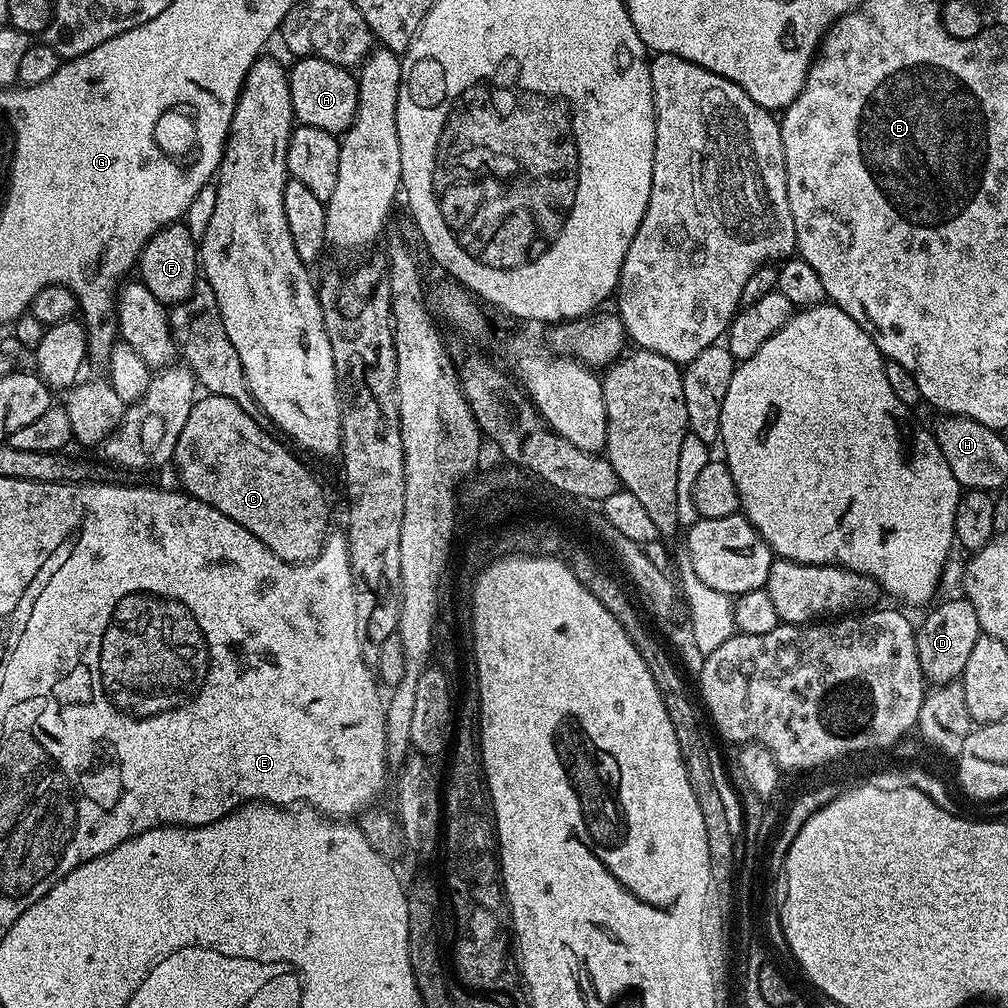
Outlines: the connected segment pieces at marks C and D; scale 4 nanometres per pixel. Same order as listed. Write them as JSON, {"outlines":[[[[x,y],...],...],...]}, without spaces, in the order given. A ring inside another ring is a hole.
{"outlines":[[[[201,395],[193,404],[190,410],[190,418],[186,418],[186,426],[182,426],[182,434],[178,434],[178,446],[174,457],[174,465],[176,464],[176,472],[180,475],[183,491],[189,496],[196,496],[202,502],[206,502],[210,506],[214,506],[214,510],[218,510],[222,514],[226,514],[226,518],[230,518],[234,522],[238,522],[246,530],[250,530],[250,534],[254,534],[254,538],[258,538],[269,550],[278,558],[282,558],[291,564],[305,564],[308,560],[312,560],[324,548],[324,538],[330,531],[328,525],[328,502],[324,498],[324,492],[320,489],[320,484],[316,481],[316,476],[295,456],[295,451],[288,452],[289,445],[287,443],[279,444],[272,437],[273,433],[267,428],[263,428],[258,422],[254,422],[254,418],[250,414],[246,414],[242,410],[242,406],[238,406],[238,402],[234,402],[225,396]]],[[[967,598],[959,599],[942,601],[916,628],[916,653],[920,659],[920,669],[924,671],[925,681],[933,685],[949,684],[963,677],[970,650],[982,634],[974,606],[970,606]]]]}

